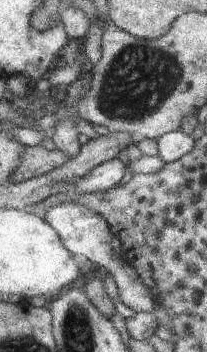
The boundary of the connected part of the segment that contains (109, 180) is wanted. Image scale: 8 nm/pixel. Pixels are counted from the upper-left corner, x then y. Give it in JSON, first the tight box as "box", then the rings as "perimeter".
{"box":[74,158,128,192],"perimeter":[[[113,158],[98,166],[85,178],[79,178],[75,182],[74,190],[83,192],[97,192],[97,190],[109,190],[117,186],[123,177],[128,173],[128,166],[123,164],[118,158]]]}

